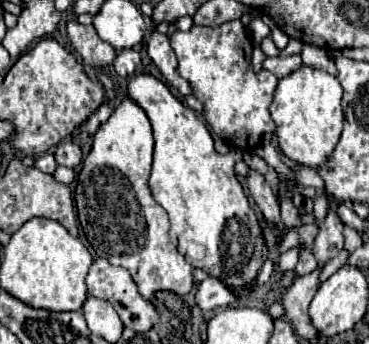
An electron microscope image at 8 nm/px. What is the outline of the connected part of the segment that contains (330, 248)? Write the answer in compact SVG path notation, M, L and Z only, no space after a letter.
M326 192L326 196L328 196L328 214L326 214L324 222L318 224L320 232L318 232L318 236L314 240L314 248L312 248L314 256L318 258L318 266L324 266L328 260L336 258L338 252L344 248L344 234L342 234L344 224L336 212L342 202L328 192Z

